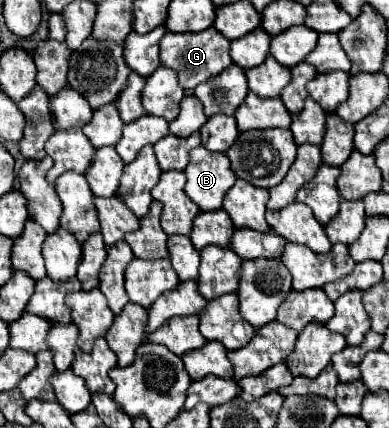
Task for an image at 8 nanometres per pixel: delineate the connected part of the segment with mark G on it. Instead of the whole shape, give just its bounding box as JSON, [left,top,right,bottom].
[160,26,232,92]

